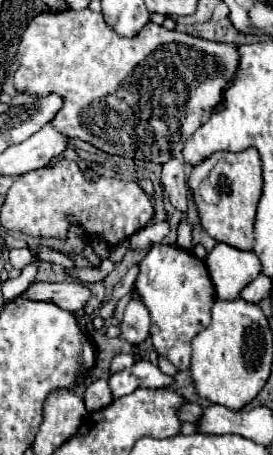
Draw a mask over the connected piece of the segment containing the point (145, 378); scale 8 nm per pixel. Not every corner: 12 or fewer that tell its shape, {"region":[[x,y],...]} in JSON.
{"region":[[140,359],[130,369],[112,373],[114,397],[138,387],[168,387],[174,377]]}

